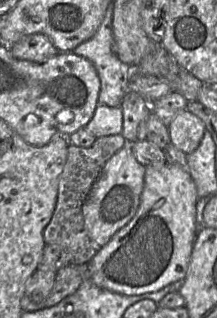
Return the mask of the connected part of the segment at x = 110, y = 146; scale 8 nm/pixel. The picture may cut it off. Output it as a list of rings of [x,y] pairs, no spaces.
[[[121,134],[96,138],[88,147],[68,146],[68,154],[59,177],[57,200],[51,220],[43,231],[44,243],[60,246],[68,255],[69,264],[87,265],[98,248],[94,246],[84,226],[82,205],[106,162],[119,151],[127,141]]]

